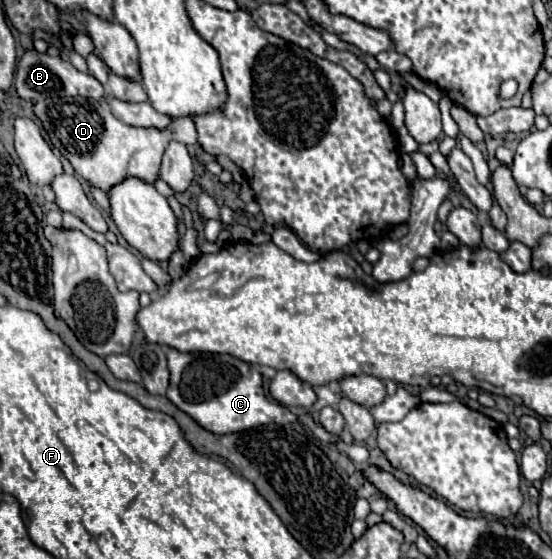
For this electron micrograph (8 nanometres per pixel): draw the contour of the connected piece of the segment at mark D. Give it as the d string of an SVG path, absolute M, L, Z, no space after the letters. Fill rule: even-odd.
M45 98L39 100L33 110L41 118L51 144L71 162L77 176L103 192L109 192L125 178L139 178L155 184L159 180L161 156L171 140L197 146L197 128L191 118L175 118L171 126L173 132L169 132L125 126L105 104L83 98Z

